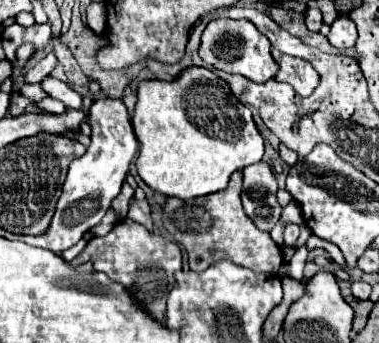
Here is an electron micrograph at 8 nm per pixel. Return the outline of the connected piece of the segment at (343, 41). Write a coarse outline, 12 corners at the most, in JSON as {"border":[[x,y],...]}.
{"border":[[339,16],[327,34],[339,50],[357,42],[357,28],[349,16]]}

